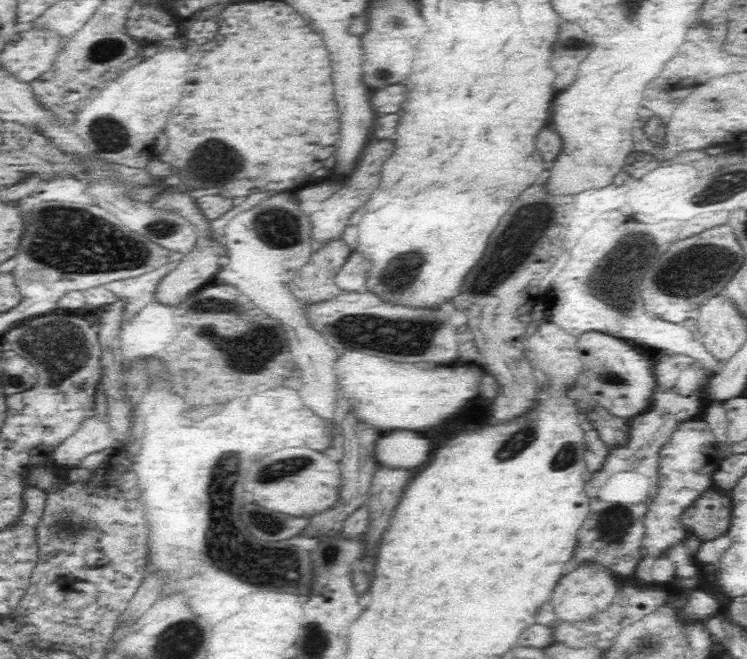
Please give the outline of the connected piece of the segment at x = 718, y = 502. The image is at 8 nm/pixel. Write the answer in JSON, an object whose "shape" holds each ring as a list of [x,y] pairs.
{"shape":[[[712,490],[696,500],[686,512],[686,523],[690,539],[695,543],[709,541],[727,532],[731,514],[731,499]]]}

